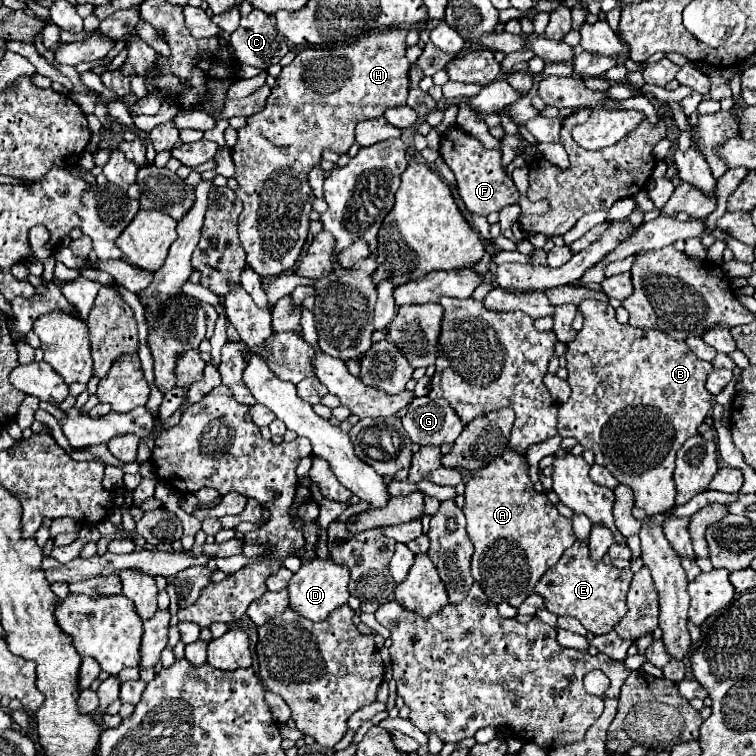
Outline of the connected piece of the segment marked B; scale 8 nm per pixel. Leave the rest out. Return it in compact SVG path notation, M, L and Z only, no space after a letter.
M584 300L580 306L584 316L584 328L568 344L566 368L572 394L558 410L558 434L572 436L584 448L596 454L596 462L612 472L620 484L628 484L634 490L636 506L646 510L648 516L662 514L674 508L674 460L682 444L698 434L698 424L704 422L712 408L712 394L706 390L706 376L712 372L712 364L704 362L692 352L684 340L674 340L666 332L634 328L616 320L614 308L606 302Z

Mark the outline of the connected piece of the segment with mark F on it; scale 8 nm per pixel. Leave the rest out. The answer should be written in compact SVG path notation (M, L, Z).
M454 124L442 134L438 152L444 158L444 162L452 168L456 182L458 182L458 194L462 196L462 200L470 212L488 216L490 212L500 212L504 206L518 204L520 194L518 194L512 178L506 174L506 170L502 166L500 150L484 148L482 142L478 142L472 134L464 132L462 128L458 128Z

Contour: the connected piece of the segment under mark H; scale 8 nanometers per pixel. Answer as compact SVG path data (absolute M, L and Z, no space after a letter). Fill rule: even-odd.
M388 28L364 36L348 46L320 46L306 48L296 54L290 66L284 66L276 78L276 86L268 96L264 110L248 118L248 126L238 130L238 142L232 148L232 158L236 164L236 196L242 200L244 210L240 214L238 234L240 244L246 250L246 264L262 278L278 276L290 272L302 252L308 238L308 224L312 212L314 192L306 180L312 164L320 164L322 150L332 148L334 152L348 152L354 144L354 128L360 120L380 118L384 108L394 108L406 104L408 96L408 70L410 62L406 58L406 34L404 28Z

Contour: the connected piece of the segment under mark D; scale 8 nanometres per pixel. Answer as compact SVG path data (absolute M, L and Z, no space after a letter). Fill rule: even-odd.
M314 558L314 560L304 560L300 570L294 572L292 582L288 584L288 592L290 592L290 606L304 618L310 618L314 622L326 620L326 616L340 608L342 604L348 602L348 580L350 580L350 572L346 564L336 564L334 560L326 558Z

